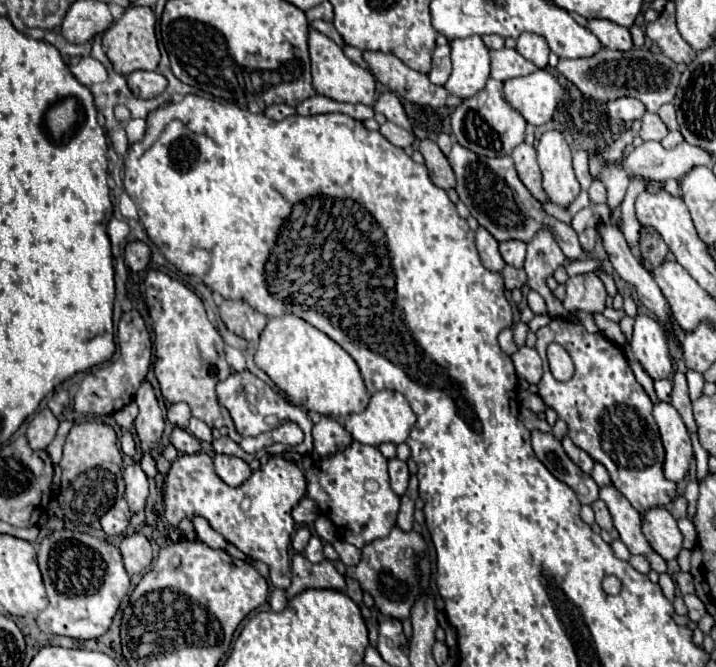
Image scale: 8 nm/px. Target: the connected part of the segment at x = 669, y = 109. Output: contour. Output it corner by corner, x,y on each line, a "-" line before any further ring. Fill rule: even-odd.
670,102
664,104
664,106
660,106
658,116
662,118
662,122
664,122
670,130
678,130
678,124
676,124
676,110
674,110
674,106
672,106

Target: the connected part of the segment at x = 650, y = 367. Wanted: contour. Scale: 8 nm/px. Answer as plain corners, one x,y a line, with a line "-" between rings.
638,314
634,322
634,334
630,342
634,360
644,368
652,380
670,378
672,374
672,356
668,352
668,340
650,316

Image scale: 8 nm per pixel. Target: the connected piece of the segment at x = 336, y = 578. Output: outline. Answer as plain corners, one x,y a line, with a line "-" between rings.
296,554
292,560
292,584
286,590
288,598
294,598
306,588
334,588
344,590
344,576
332,566
332,562
322,560
320,564
312,564
302,554

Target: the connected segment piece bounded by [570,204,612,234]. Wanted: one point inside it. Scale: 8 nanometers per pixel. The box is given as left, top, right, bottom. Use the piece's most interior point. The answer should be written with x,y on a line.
585,218

